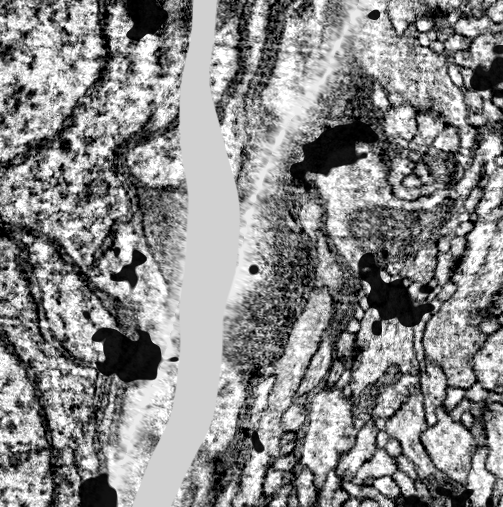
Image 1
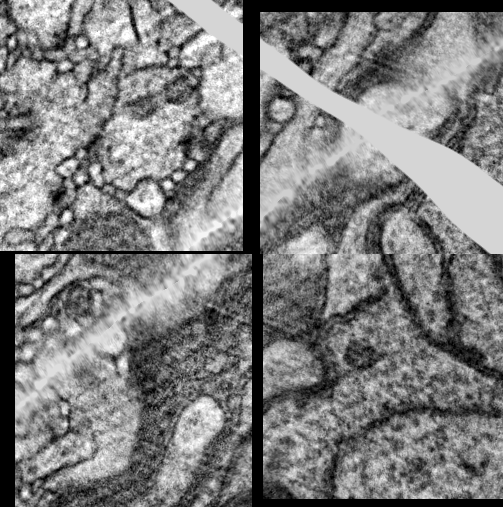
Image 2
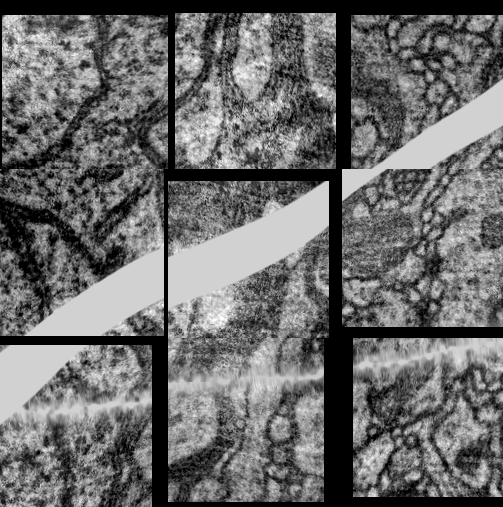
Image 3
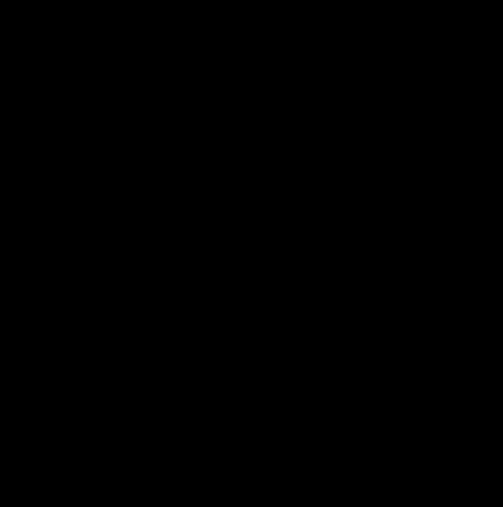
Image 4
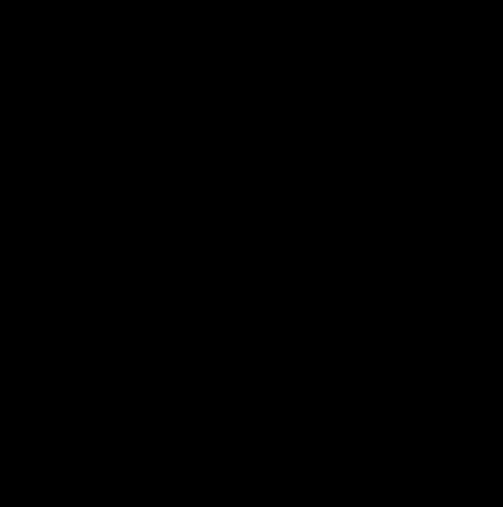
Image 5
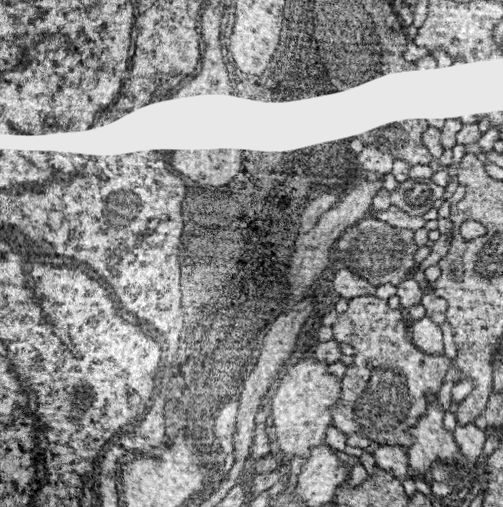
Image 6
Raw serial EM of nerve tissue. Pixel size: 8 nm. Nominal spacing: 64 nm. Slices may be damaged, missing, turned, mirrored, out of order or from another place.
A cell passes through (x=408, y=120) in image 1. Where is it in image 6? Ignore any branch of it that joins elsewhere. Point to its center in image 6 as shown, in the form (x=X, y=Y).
(x=371, y=159)

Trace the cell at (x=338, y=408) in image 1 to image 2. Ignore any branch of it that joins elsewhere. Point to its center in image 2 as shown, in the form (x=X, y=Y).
(x=223, y=88)

